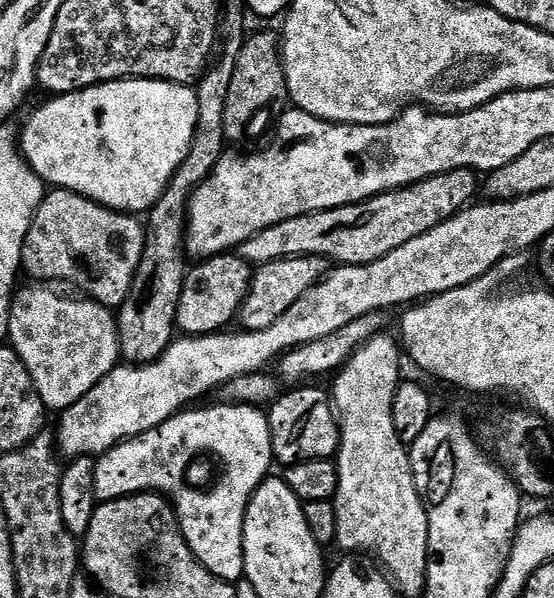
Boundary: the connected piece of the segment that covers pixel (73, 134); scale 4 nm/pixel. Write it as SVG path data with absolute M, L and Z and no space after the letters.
M127 78L115 82L105 82L101 86L92 86L86 90L79 90L75 94L62 94L48 99L46 106L41 106L29 118L25 131L19 135L19 153L28 163L29 169L40 178L43 183L58 190L69 190L73 194L81 194L90 202L110 212L124 212L126 215L148 212L161 199L161 194L169 186L169 181L183 164L189 154L193 137L197 131L199 120L199 100L193 86L178 86L175 82L156 82L153 78Z

